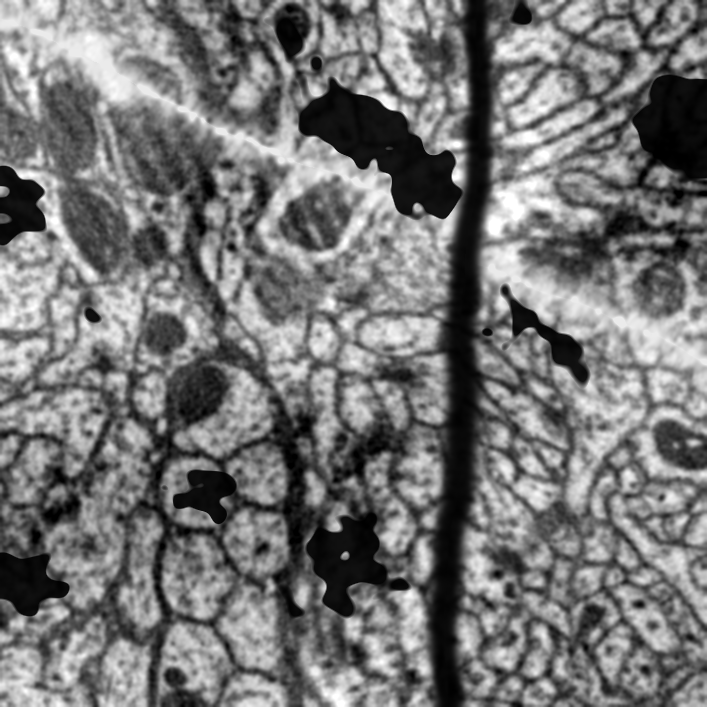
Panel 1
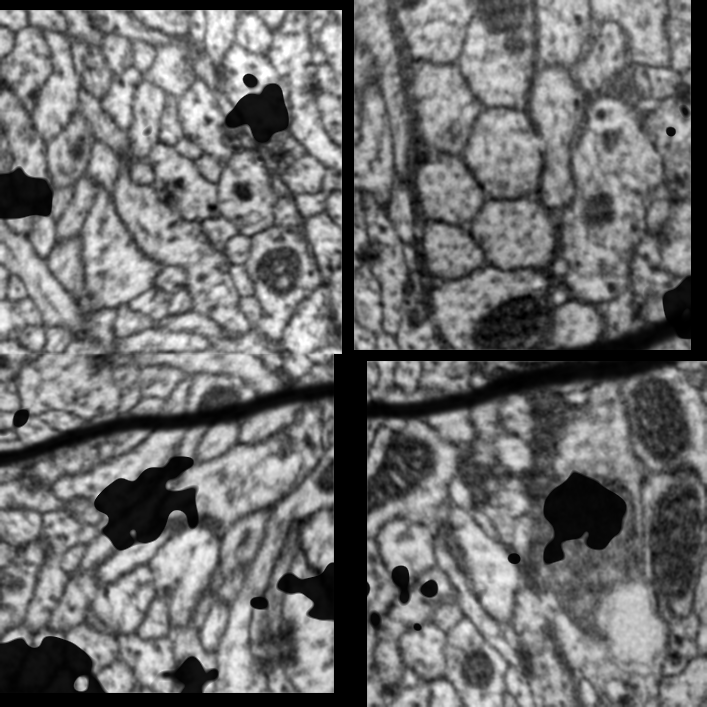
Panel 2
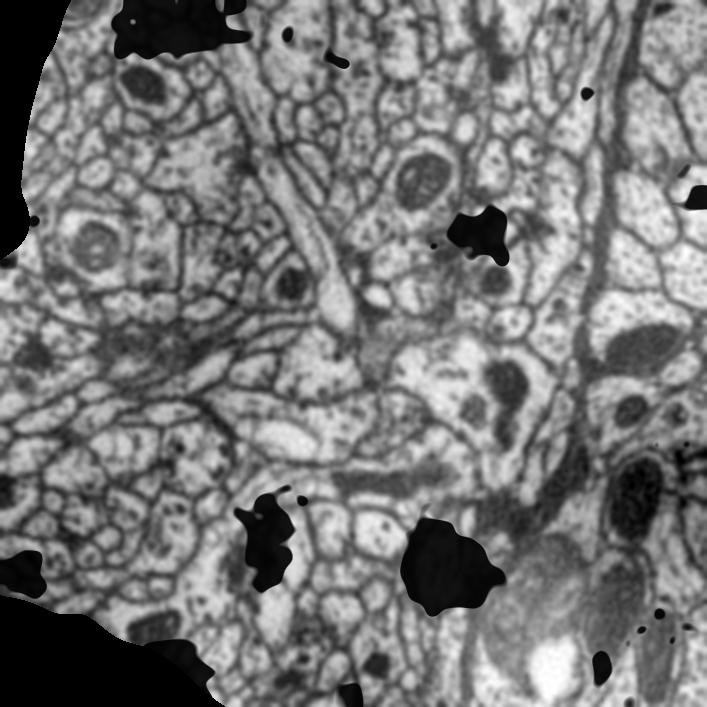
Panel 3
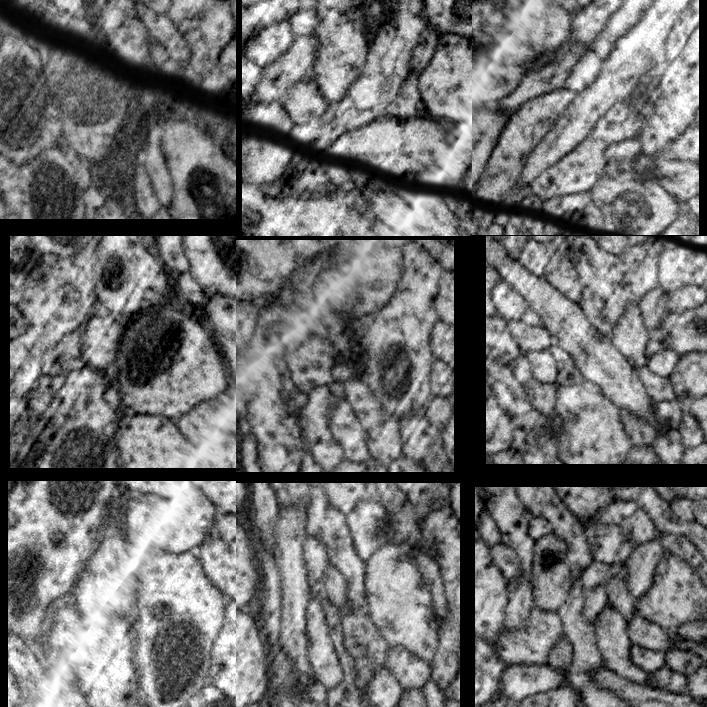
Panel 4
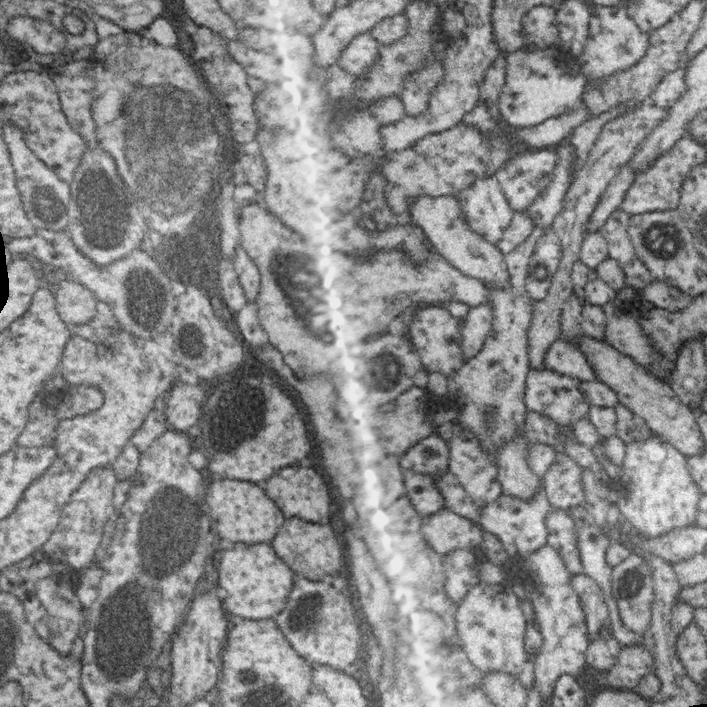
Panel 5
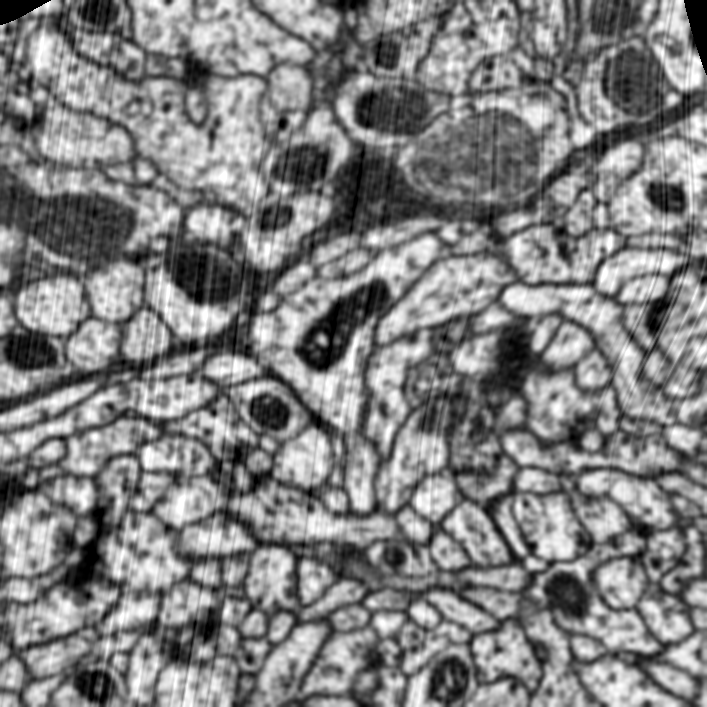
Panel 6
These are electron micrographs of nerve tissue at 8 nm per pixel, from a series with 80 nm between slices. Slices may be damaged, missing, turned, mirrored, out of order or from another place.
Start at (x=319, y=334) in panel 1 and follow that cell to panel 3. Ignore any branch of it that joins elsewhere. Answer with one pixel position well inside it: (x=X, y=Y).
(x=509, y=322)

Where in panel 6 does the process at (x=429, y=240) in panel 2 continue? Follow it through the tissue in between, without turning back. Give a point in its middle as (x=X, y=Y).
(x=145, y=337)

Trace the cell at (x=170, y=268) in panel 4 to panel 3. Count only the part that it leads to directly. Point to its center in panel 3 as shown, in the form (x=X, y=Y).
(x=559, y=417)

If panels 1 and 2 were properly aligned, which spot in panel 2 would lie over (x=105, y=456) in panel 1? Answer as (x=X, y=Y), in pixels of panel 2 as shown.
(x=614, y=260)

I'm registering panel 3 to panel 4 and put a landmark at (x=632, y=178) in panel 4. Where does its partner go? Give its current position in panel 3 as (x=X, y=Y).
(x=81, y=281)

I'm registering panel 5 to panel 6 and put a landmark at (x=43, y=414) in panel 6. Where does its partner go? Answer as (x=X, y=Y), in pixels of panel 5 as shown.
(x=385, y=616)

